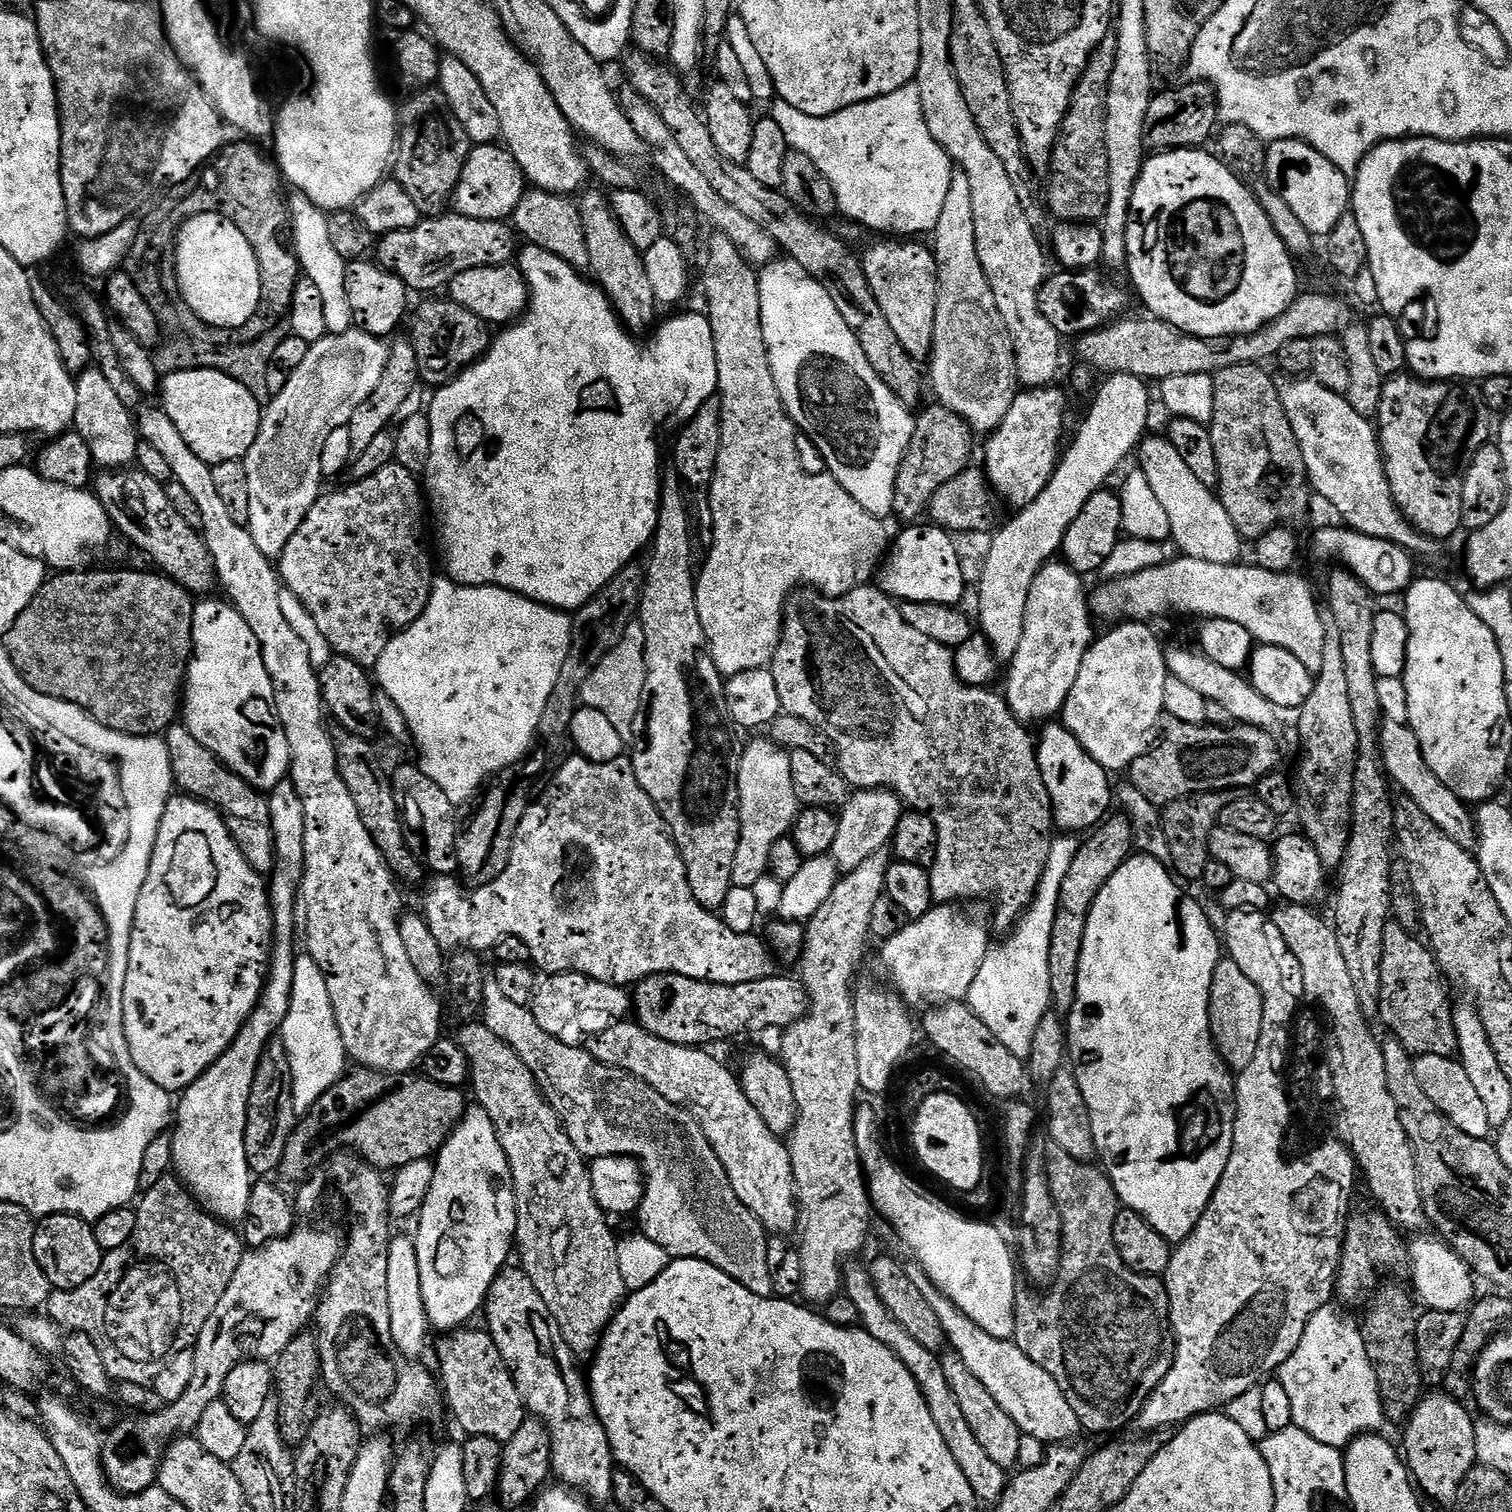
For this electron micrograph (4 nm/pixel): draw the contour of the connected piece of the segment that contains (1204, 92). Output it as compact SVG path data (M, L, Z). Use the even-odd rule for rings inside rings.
M1187 82L1173 92L1153 95L1150 110L1146 110L1146 126L1144 127L1144 147L1148 150L1171 150L1173 148L1200 148L1208 139L1213 139L1218 128L1218 109L1216 107L1216 91L1207 82Z

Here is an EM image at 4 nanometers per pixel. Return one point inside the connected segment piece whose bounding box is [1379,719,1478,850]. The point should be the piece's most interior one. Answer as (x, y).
(1402, 758)

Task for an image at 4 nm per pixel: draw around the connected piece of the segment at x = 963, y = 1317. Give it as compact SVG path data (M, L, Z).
M905 1263L904 1269L910 1282L918 1286L922 1298L930 1302L934 1314L938 1314L938 1322L942 1322L942 1330L946 1330L951 1351L960 1357L966 1370L970 1370L970 1374L974 1374L974 1378L978 1378L978 1382L982 1382L982 1386L994 1394L998 1406L1002 1406L1002 1410L1014 1418L1023 1435L1038 1438L1045 1446L1072 1442L1077 1439L1076 1435L1081 1435L1078 1414L1070 1410L1066 1394L1062 1394L1058 1382L1054 1382L1054 1378L1050 1378L1042 1366L1030 1362L1030 1358L1026 1358L1026 1354L1022 1354L1020 1347L1012 1340L999 1340L982 1330L982 1326L975 1324L965 1312L954 1306L952 1299L940 1291L940 1287L919 1264Z

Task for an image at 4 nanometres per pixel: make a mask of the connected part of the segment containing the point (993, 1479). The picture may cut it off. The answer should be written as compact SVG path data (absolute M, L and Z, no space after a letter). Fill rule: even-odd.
M852 1262L845 1267L843 1287L854 1302L854 1306L858 1306L860 1324L864 1331L878 1338L878 1342L885 1344L900 1359L902 1366L906 1366L906 1370L914 1374L914 1382L918 1382L918 1390L922 1390L922 1398L926 1398L926 1406L930 1406L930 1415L934 1417L934 1422L938 1425L938 1431L942 1433L942 1439L946 1442L950 1454L954 1454L954 1462L958 1462L962 1474L966 1474L966 1482L970 1482L970 1490L974 1490L977 1501L985 1506L998 1503L1008 1485L1009 1473L1002 1466L998 1466L998 1462L989 1458L985 1448L978 1446L978 1438L974 1438L974 1434L970 1431L970 1426L962 1415L962 1409L958 1406L958 1398L954 1398L950 1382L946 1382L941 1357L918 1346L918 1342L914 1342L914 1338L910 1338L910 1334L902 1330L902 1326L890 1314L890 1310L882 1306L882 1298L878 1298L878 1290L874 1290L868 1268L856 1263L860 1262Z

